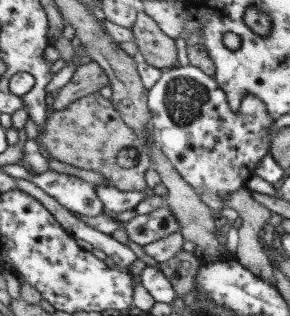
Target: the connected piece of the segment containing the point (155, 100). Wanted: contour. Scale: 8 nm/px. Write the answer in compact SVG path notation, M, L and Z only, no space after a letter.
M188 65L185 68L174 66L163 70L161 78L154 84L154 86L147 92L147 107L151 112L151 136L155 140L155 144L160 147L160 150L168 157L168 160L173 164L173 167L182 175L182 178L195 188L199 197L213 210L224 209L223 196L230 193L238 193L247 184L247 180L253 175L256 166L260 162L262 156L266 156L271 151L271 142L274 132L270 129L273 118L268 114L266 105L262 104L260 100L252 100L252 106L248 106L248 112L244 108L240 108L240 112L235 113L228 104L227 96L224 90L216 82L212 75L204 74L200 68Z

